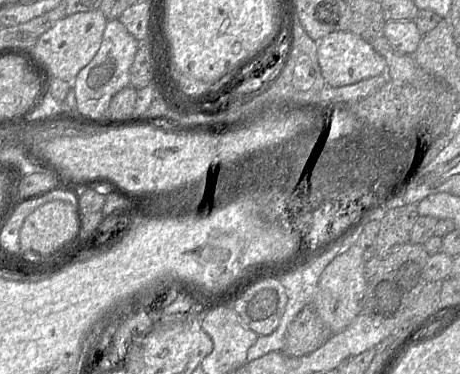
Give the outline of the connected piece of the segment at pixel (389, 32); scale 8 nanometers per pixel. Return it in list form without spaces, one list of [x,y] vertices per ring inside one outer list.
[[[414,20],[386,22],[383,36],[393,47],[407,55],[415,53],[423,37]]]

